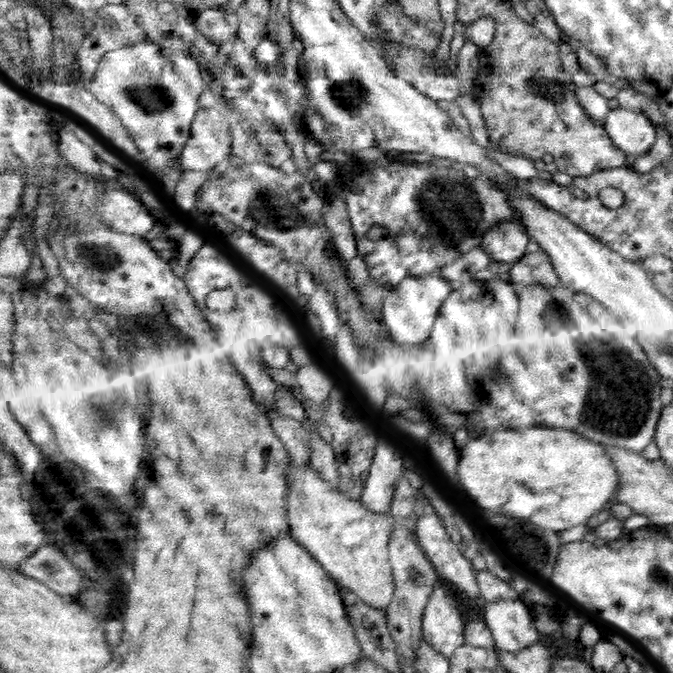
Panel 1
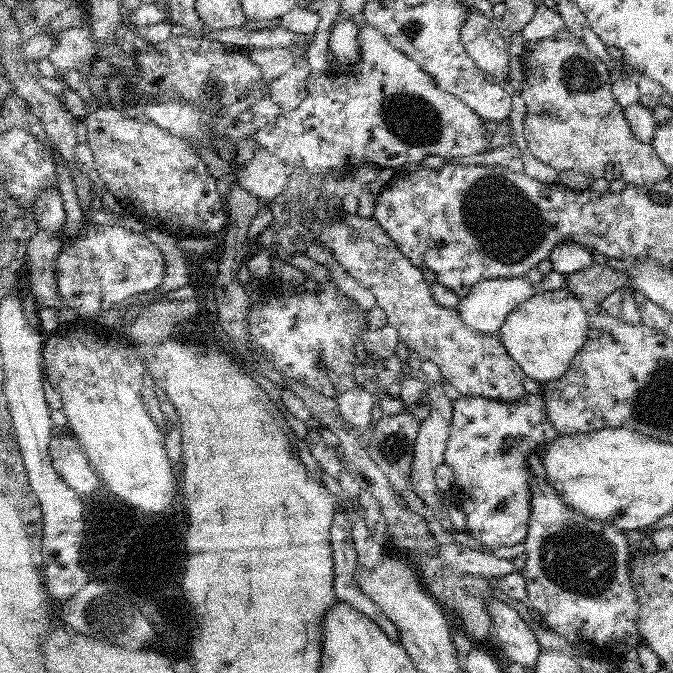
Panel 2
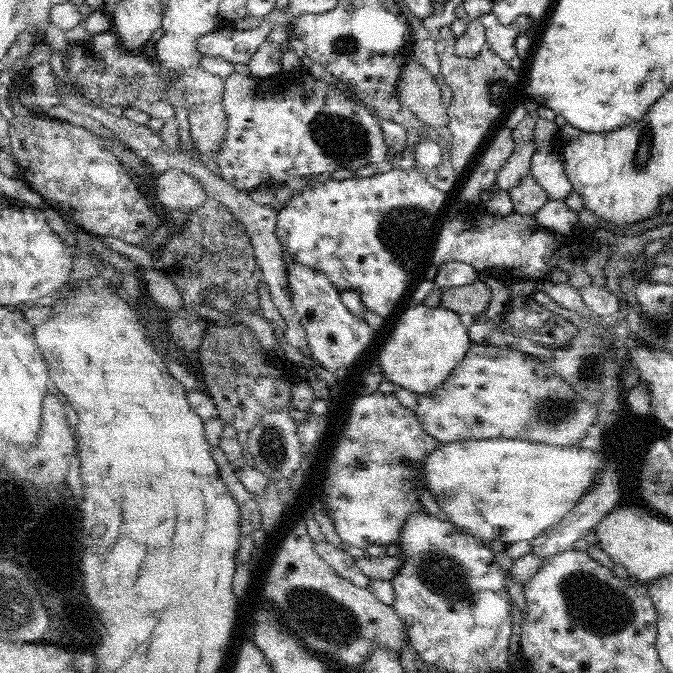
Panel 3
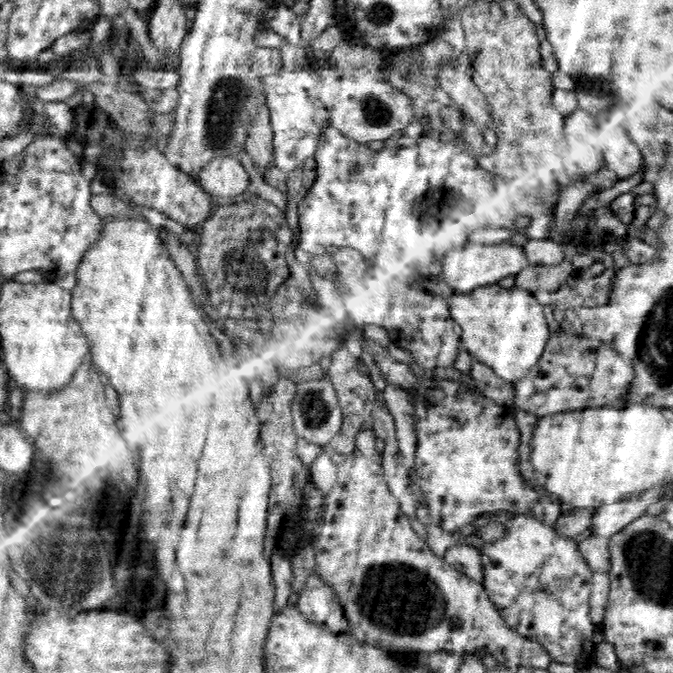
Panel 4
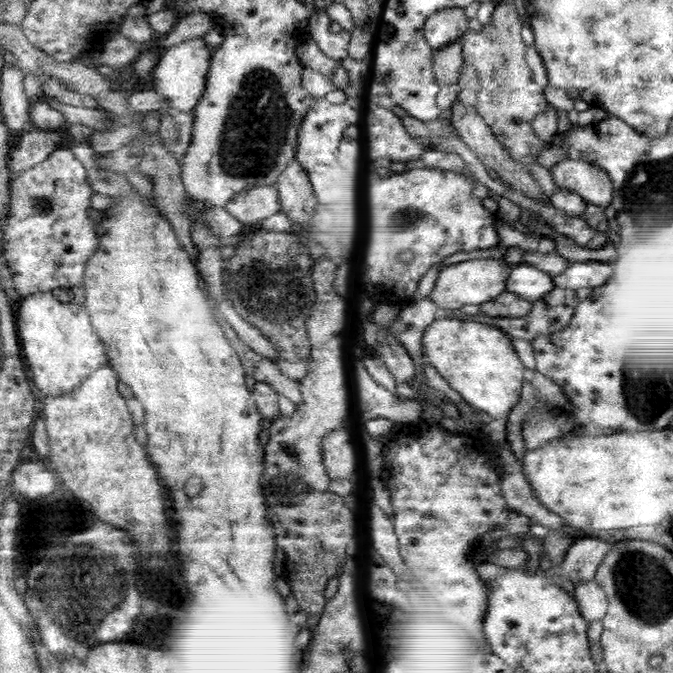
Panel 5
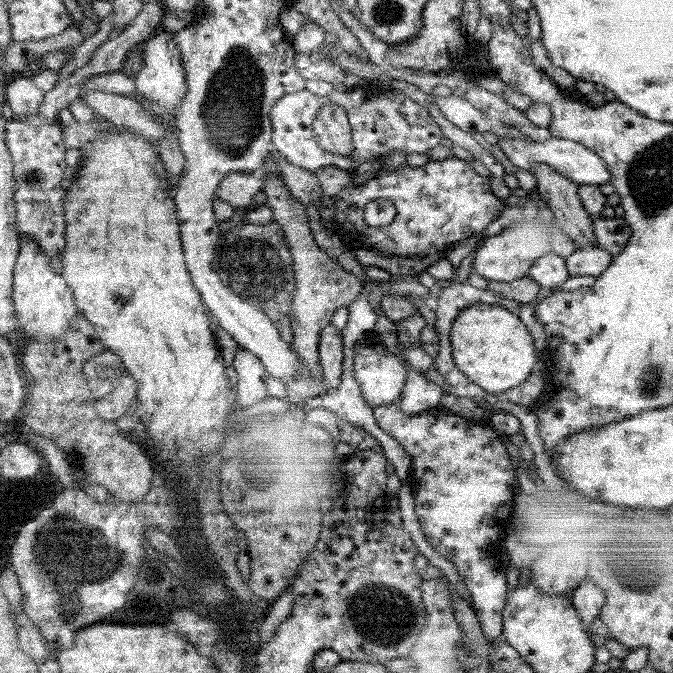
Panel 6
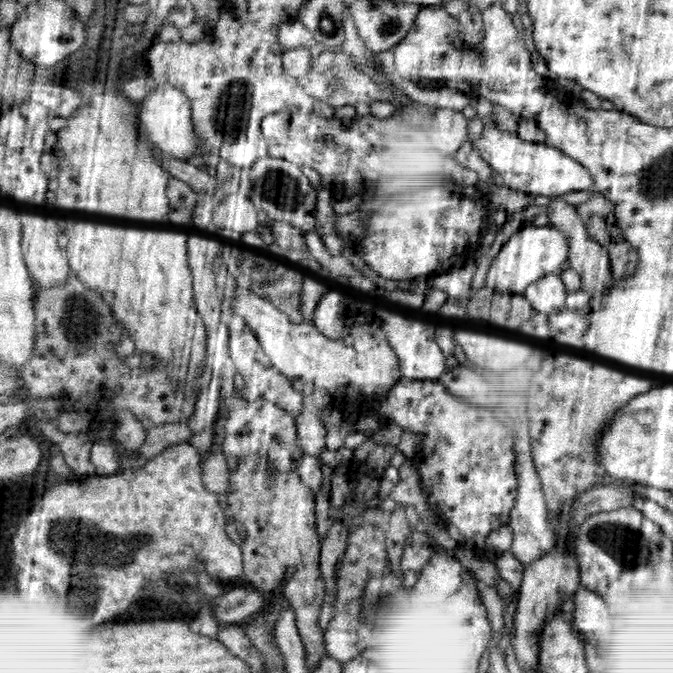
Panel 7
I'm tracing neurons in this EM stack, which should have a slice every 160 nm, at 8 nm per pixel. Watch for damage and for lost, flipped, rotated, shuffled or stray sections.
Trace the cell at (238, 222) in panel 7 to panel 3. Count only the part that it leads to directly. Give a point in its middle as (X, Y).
(181, 192)

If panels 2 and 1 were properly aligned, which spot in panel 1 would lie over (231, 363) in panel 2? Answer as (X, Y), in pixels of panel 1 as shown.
(188, 313)

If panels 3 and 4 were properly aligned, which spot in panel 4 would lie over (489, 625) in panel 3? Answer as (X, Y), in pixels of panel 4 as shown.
(566, 593)

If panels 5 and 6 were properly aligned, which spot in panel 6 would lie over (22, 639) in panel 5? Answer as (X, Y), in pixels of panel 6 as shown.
(7, 613)

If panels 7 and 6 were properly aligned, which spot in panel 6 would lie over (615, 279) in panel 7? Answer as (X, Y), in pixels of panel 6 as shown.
(617, 267)

